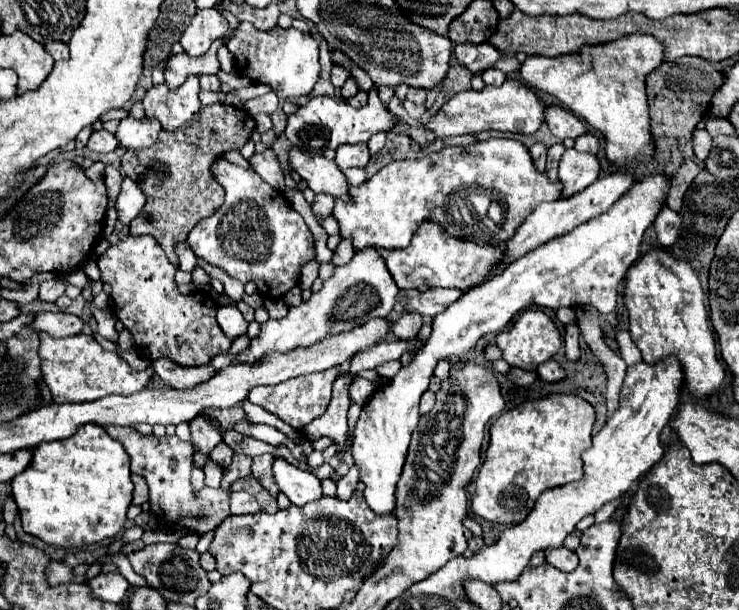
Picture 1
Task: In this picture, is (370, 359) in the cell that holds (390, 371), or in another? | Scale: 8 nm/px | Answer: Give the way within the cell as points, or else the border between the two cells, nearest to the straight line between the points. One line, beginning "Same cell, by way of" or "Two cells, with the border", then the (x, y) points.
Two cells, with the border (376, 370), (377, 366), (381, 366), (381, 364), (385, 364), (385, 362), (400, 360)

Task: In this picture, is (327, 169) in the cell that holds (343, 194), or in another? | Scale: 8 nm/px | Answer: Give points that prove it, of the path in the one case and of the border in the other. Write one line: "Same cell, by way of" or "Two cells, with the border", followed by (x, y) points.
Same cell, by way of (331, 182)

